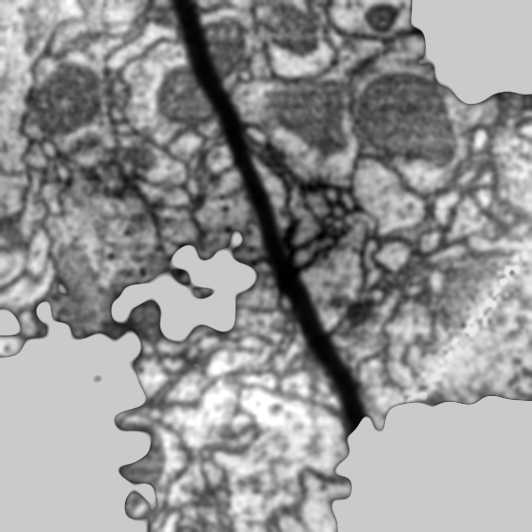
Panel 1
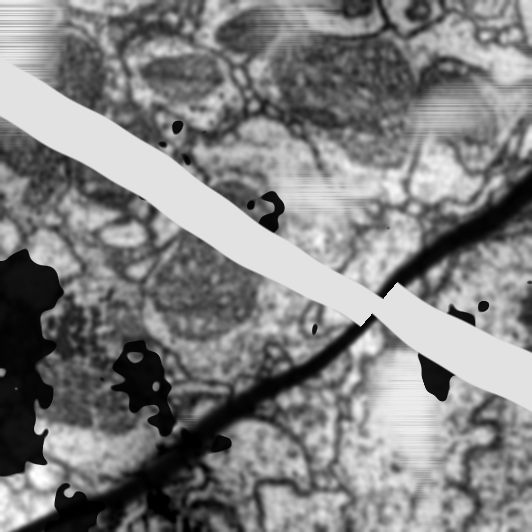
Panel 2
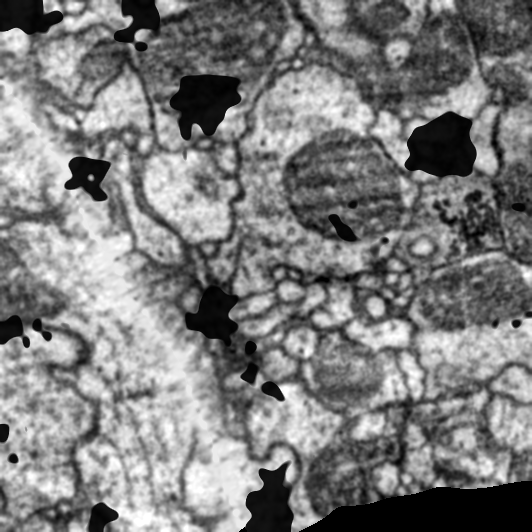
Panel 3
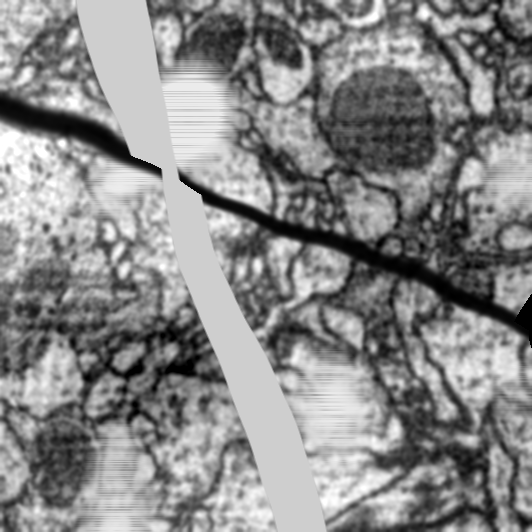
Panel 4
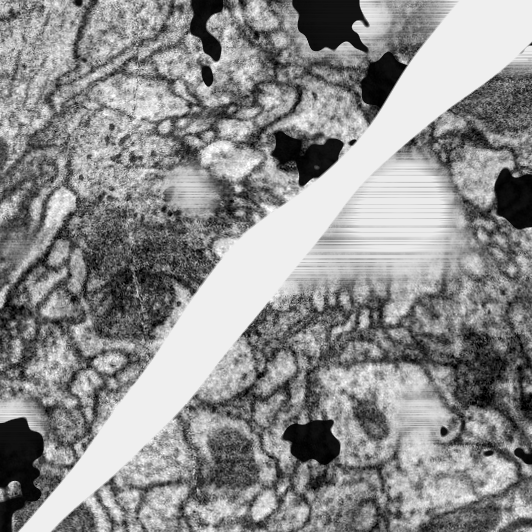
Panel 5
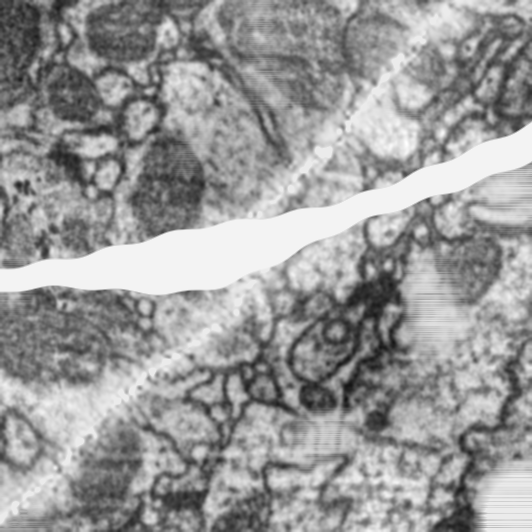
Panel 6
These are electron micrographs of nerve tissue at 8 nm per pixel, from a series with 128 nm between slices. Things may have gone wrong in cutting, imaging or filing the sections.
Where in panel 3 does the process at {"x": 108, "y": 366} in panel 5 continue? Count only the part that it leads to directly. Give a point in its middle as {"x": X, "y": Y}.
{"x": 515, "y": 383}

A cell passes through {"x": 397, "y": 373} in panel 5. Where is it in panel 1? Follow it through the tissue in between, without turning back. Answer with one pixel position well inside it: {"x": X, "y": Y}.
{"x": 297, "y": 437}

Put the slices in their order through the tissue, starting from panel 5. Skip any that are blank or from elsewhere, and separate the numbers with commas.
5, 4, 1, 6, 2, 3

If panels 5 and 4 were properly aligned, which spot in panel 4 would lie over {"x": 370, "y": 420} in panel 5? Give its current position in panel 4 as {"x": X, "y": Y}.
{"x": 205, "y": 420}

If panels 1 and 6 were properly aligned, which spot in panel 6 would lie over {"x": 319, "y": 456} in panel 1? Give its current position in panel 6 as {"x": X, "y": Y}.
{"x": 281, "y": 443}

